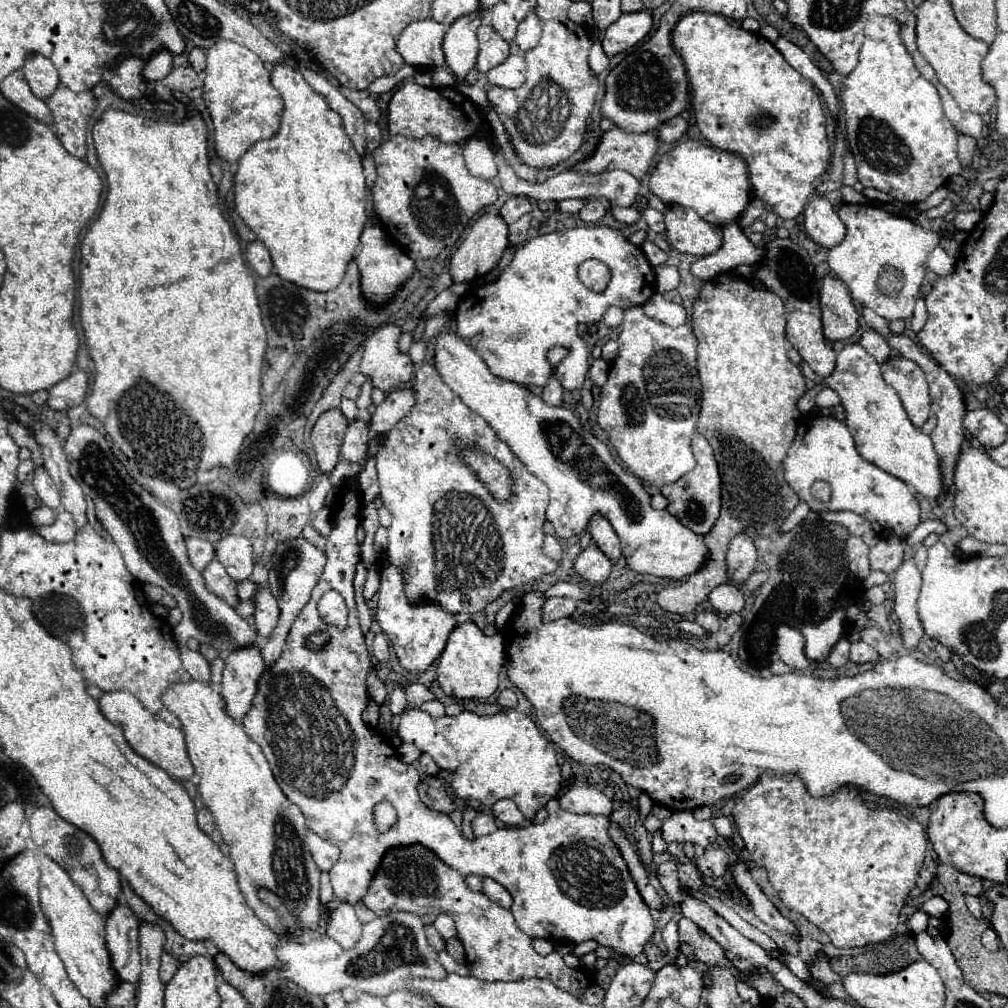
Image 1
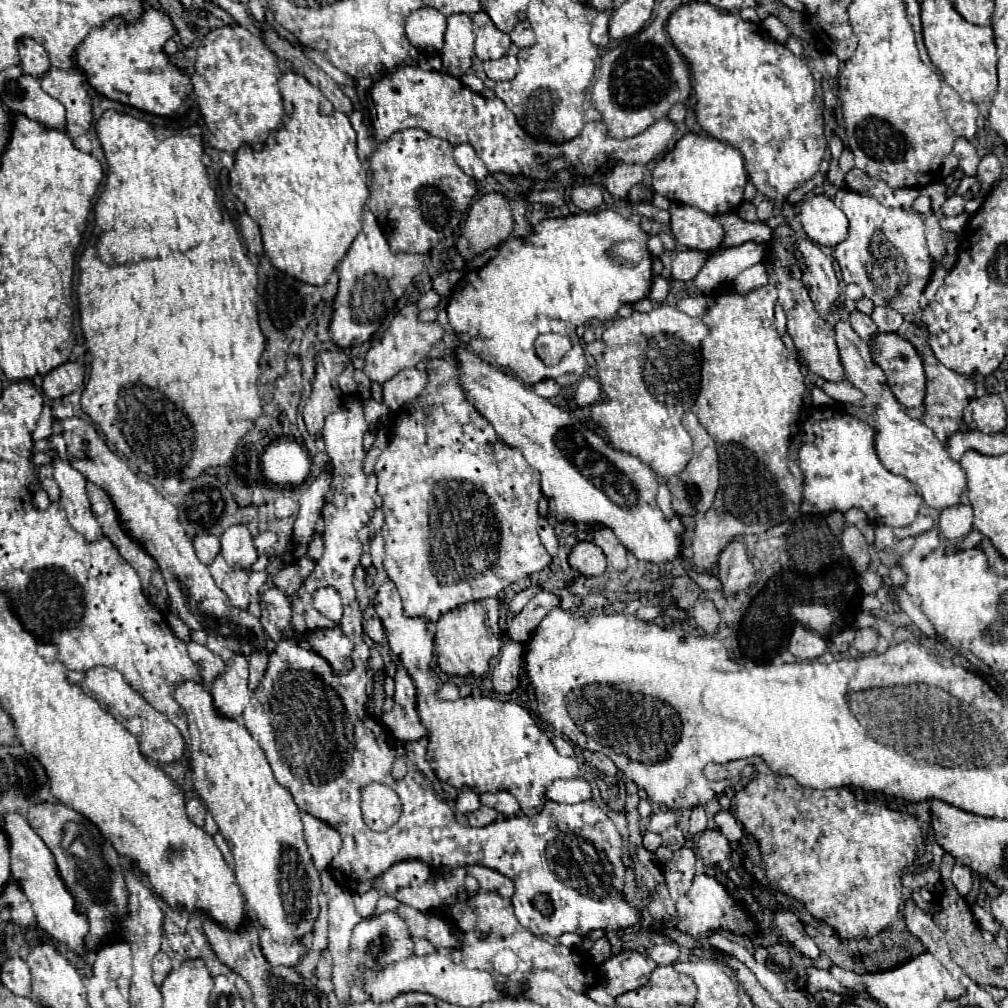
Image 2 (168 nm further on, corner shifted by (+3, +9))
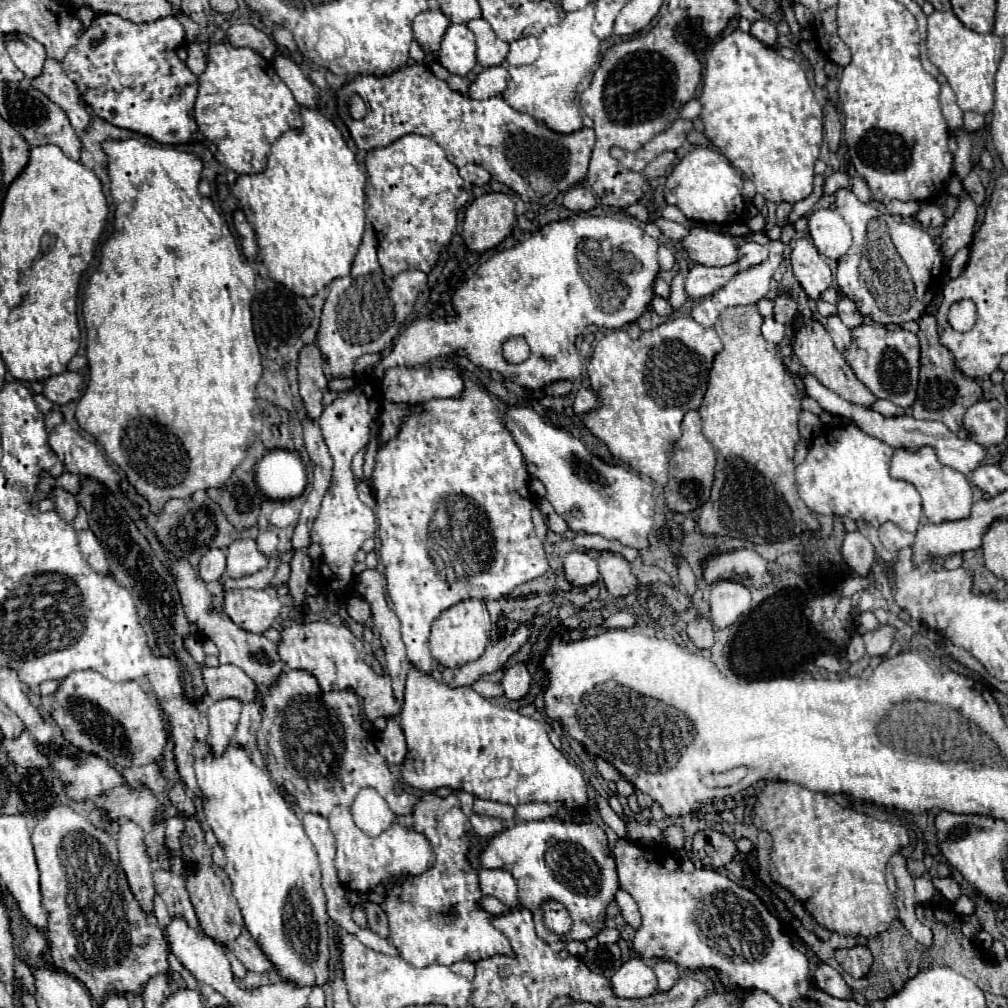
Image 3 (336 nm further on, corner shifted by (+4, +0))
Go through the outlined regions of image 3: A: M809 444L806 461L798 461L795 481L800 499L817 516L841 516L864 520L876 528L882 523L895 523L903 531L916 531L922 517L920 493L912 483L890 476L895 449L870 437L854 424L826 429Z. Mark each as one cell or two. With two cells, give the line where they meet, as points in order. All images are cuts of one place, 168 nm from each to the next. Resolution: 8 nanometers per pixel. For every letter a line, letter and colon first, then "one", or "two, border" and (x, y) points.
A: one

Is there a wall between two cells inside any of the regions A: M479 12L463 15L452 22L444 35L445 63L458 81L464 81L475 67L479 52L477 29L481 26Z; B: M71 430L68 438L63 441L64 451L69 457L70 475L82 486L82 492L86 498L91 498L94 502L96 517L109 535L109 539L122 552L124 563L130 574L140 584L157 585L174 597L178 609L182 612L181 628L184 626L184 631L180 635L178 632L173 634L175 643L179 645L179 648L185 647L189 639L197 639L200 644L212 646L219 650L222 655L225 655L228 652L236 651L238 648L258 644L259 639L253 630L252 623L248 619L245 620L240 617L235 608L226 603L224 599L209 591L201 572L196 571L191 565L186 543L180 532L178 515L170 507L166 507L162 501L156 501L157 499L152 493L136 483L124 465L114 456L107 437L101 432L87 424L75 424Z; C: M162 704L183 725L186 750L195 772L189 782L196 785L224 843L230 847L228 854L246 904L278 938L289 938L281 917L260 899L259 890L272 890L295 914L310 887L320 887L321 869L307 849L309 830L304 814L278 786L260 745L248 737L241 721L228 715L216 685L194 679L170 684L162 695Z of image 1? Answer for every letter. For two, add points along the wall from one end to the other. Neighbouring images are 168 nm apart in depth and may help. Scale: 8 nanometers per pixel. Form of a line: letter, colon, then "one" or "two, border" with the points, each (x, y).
A: one
B: one
C: one

